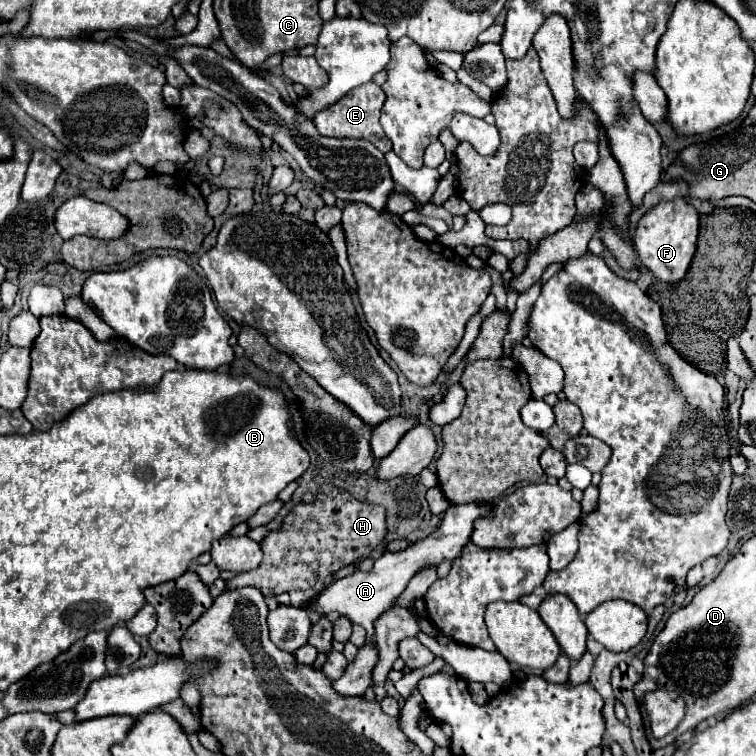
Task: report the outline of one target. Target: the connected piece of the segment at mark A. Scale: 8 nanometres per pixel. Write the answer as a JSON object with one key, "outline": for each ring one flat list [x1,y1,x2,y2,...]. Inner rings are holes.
{"outline":[[476,503,450,505,448,511,444,513,440,527,434,533,430,533,426,539,416,541,414,545,410,545,408,549,404,549,400,553,390,553,390,551,382,553,370,571,354,571,352,575,348,575,344,579,336,579,334,583,324,587,316,597,308,599,302,609,314,611,318,615,334,615,334,613,346,615,352,623,362,625,368,633,368,639,372,641,376,617,382,615,390,605,396,603,396,599,402,595,402,591,406,589,412,575,426,565,440,565,446,559,454,561,456,557,460,557,462,547,470,541,470,535,474,529,474,519,484,517,488,513,492,513,492,505,488,505,488,507,480,507]]}

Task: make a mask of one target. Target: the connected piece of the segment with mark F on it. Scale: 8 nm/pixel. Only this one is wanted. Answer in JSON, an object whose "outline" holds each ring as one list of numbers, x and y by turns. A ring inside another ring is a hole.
{"outline":[[684,199,660,201,652,211,648,211,636,227,634,249,642,267,646,267,654,277,664,283,678,283,694,257,698,237,698,211]]}

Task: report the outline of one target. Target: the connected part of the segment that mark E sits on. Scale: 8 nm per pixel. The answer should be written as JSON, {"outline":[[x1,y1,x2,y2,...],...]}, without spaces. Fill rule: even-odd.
{"outline":[[364,83,356,89,352,89,348,95,344,95,338,103,330,105,328,109,320,111,314,117,314,125,324,137,338,137,338,139,366,139,374,143,382,153,392,151,390,139,384,135,378,119,380,119,380,109,384,105,384,91,376,83]]}

